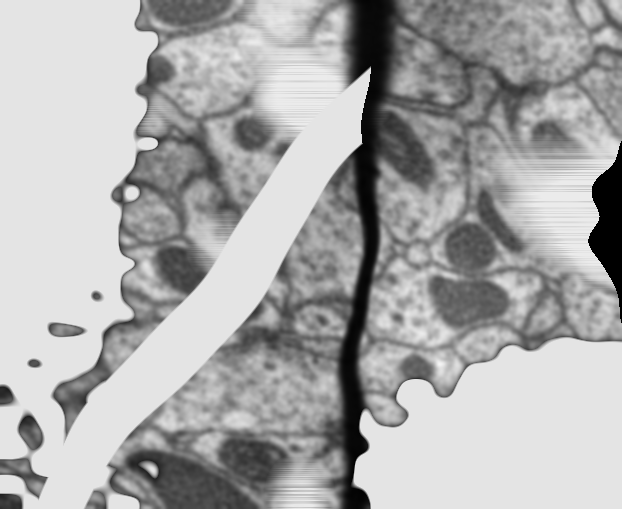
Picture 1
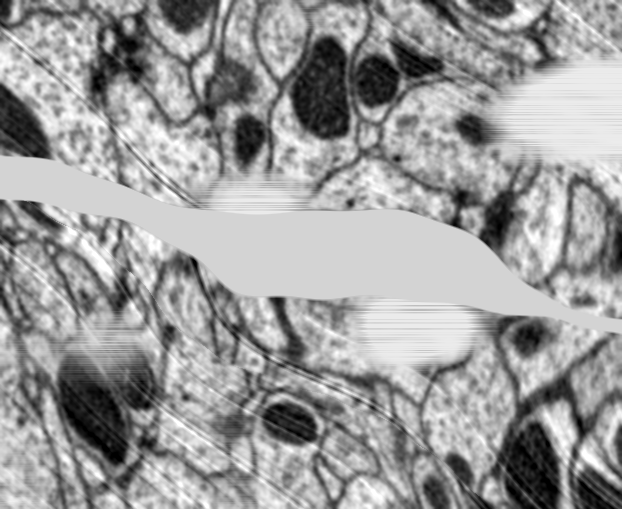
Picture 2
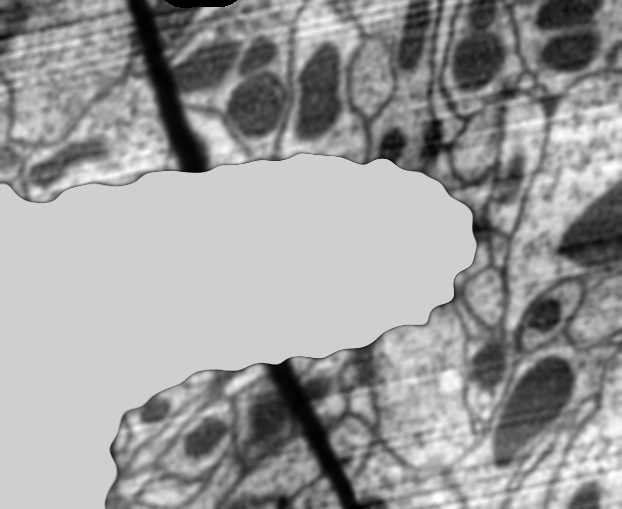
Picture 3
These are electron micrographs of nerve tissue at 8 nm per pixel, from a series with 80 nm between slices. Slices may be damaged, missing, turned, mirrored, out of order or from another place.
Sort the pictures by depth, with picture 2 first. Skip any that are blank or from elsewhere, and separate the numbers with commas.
2, 1, 3

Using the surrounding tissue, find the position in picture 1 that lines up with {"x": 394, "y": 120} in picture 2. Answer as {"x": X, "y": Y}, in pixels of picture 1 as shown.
{"x": 429, "y": 226}

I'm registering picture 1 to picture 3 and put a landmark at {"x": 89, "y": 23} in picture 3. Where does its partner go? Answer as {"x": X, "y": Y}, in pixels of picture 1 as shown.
{"x": 536, "y": 30}

